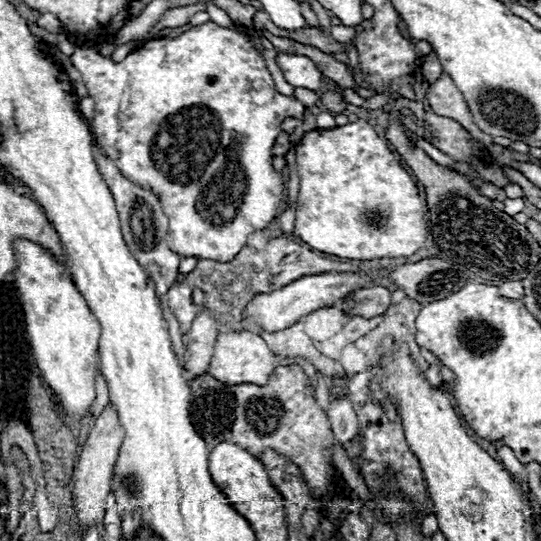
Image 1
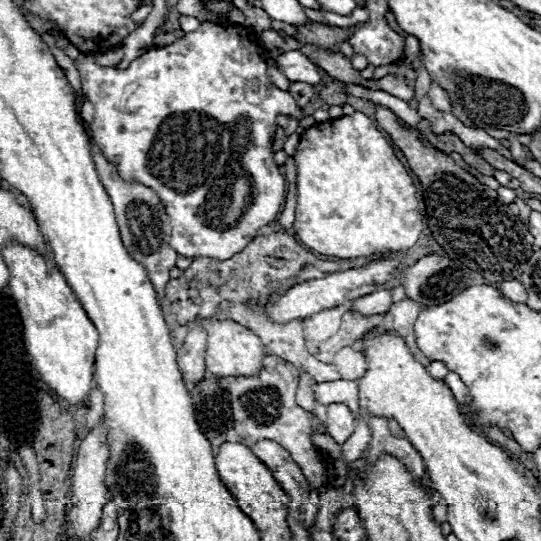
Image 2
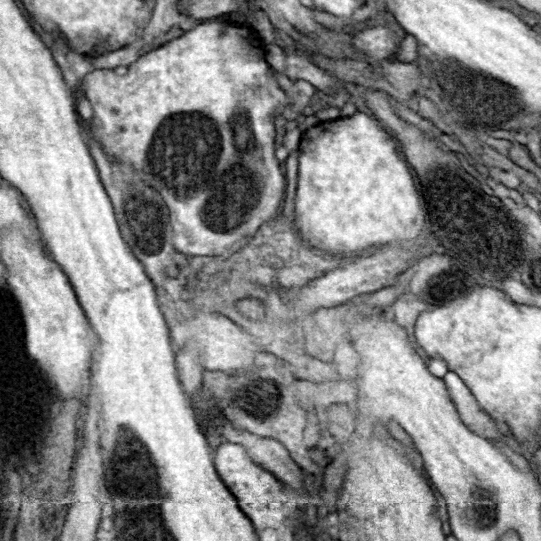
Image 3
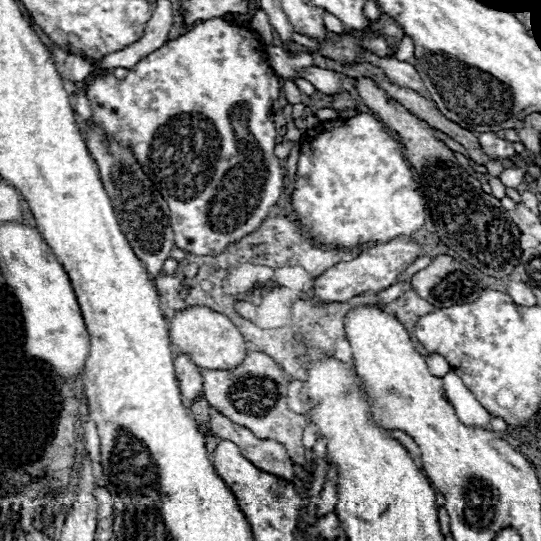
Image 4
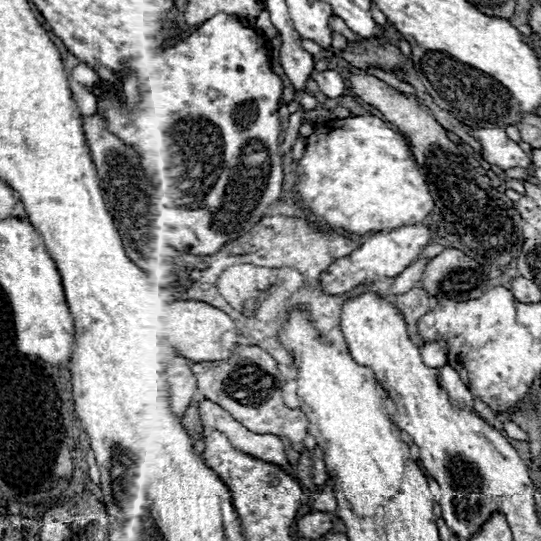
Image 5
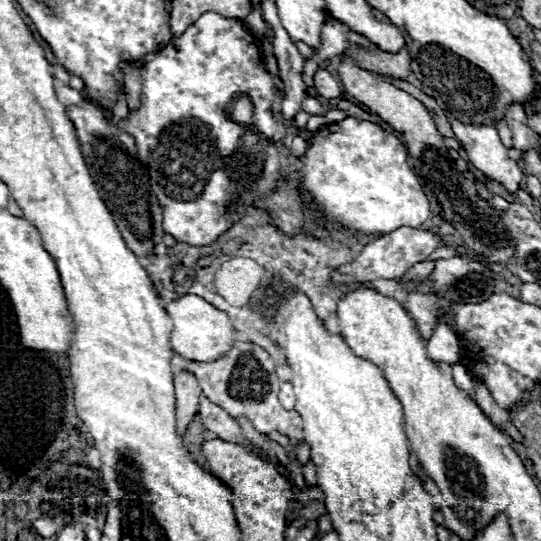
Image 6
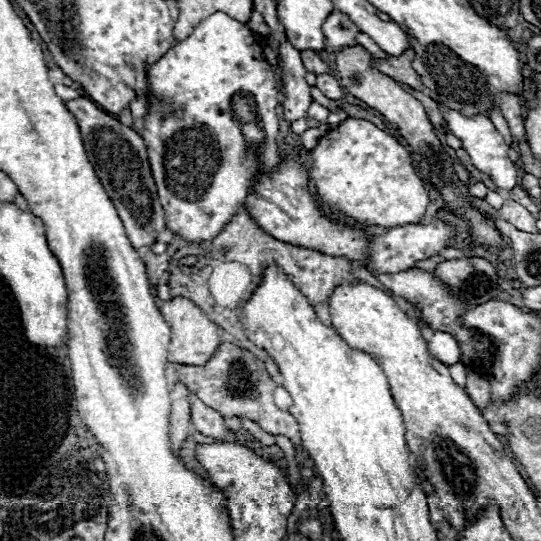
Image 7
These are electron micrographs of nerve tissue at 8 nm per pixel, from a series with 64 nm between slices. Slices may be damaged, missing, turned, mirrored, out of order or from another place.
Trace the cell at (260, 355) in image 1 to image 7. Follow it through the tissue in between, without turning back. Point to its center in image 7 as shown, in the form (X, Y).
(194, 338)

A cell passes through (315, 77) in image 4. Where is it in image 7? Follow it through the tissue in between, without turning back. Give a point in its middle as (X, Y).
(329, 85)

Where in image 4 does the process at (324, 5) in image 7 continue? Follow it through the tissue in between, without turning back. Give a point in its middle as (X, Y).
(306, 19)

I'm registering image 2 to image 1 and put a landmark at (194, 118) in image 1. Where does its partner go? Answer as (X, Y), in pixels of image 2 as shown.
(193, 125)

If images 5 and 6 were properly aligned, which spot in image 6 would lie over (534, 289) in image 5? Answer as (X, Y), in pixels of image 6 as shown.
(537, 292)

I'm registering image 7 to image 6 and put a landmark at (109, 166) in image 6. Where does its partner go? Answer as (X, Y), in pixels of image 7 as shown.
(115, 165)

